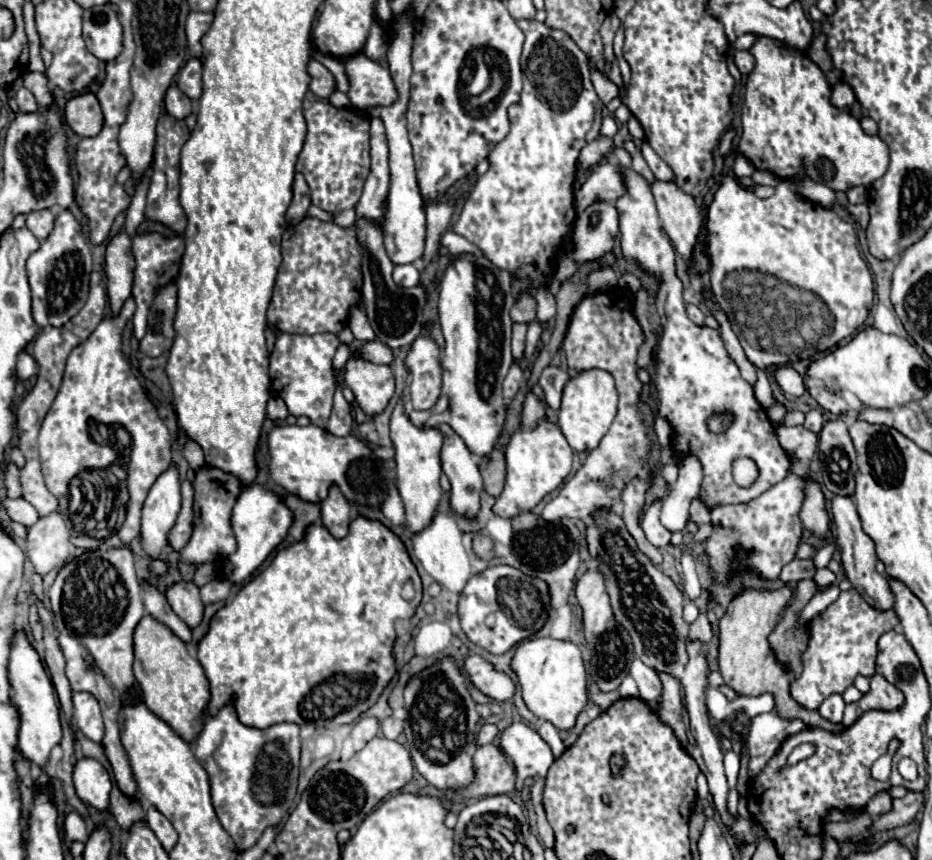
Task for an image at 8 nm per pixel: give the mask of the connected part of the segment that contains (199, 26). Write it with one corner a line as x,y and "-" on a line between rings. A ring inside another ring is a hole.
192,11
186,21
186,37
188,37
188,51
192,57
202,55
202,45
200,39
202,35
210,29
214,15
212,13
202,13
202,11

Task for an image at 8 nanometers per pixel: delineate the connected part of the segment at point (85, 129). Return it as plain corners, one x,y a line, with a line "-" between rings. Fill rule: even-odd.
90,91
72,97
66,103
64,117
66,117
66,123
70,125
70,129
82,137
98,135
104,125
104,115
102,115
100,103
98,103
96,95

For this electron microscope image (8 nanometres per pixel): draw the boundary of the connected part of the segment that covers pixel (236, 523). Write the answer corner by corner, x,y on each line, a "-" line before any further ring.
260,485
244,489
232,511
232,530
237,541
236,553
224,559
222,575
232,583
242,583
244,579
248,579
262,565
262,561
278,547
278,543
288,535
290,525
292,511
274,491
268,491

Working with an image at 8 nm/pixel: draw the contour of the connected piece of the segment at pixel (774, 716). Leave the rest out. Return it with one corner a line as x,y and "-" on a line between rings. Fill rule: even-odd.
760,713
752,719
748,749
750,749
750,769
748,777
756,777
760,769
768,763
768,759
776,753
780,743
792,735
802,731
806,725
800,719
784,719
778,713

